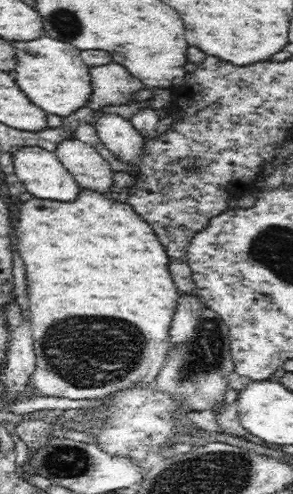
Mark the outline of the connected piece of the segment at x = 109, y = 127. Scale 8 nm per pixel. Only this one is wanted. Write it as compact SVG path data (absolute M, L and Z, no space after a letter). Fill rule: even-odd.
M103 113L93 126L106 148L122 162L140 161L146 140L131 124L131 119Z

